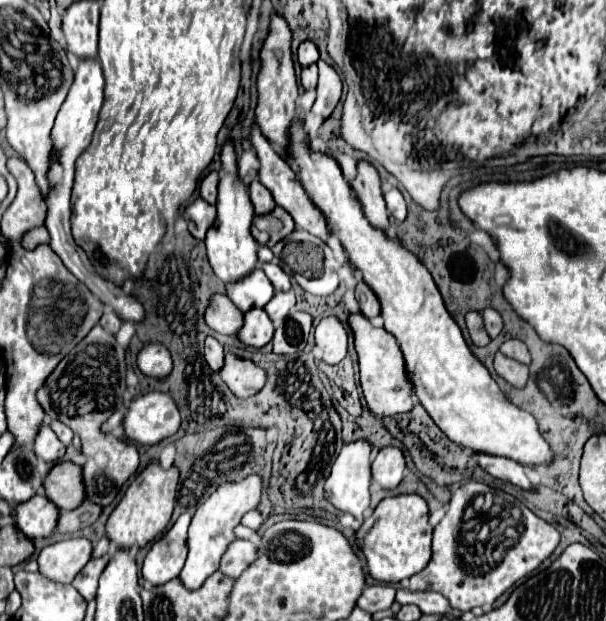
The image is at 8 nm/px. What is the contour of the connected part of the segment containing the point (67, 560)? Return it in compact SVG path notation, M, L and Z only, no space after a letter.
M69 538L41 550L39 572L51 580L69 584L91 560L93 544L87 538Z

